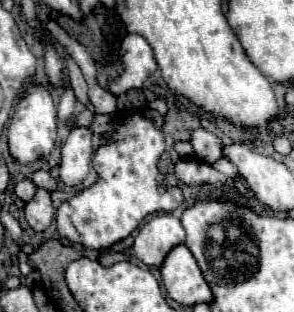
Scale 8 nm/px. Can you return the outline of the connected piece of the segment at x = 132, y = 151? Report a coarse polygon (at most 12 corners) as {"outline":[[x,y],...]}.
{"outline":[[144,113],[116,121],[100,179],[64,201],[58,233],[108,249],[182,189],[158,185],[164,135]]}

